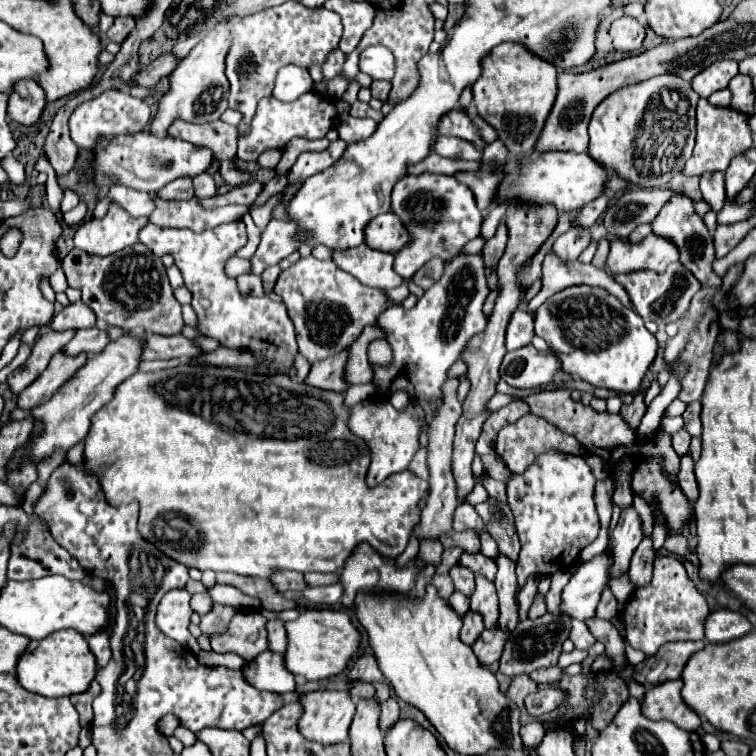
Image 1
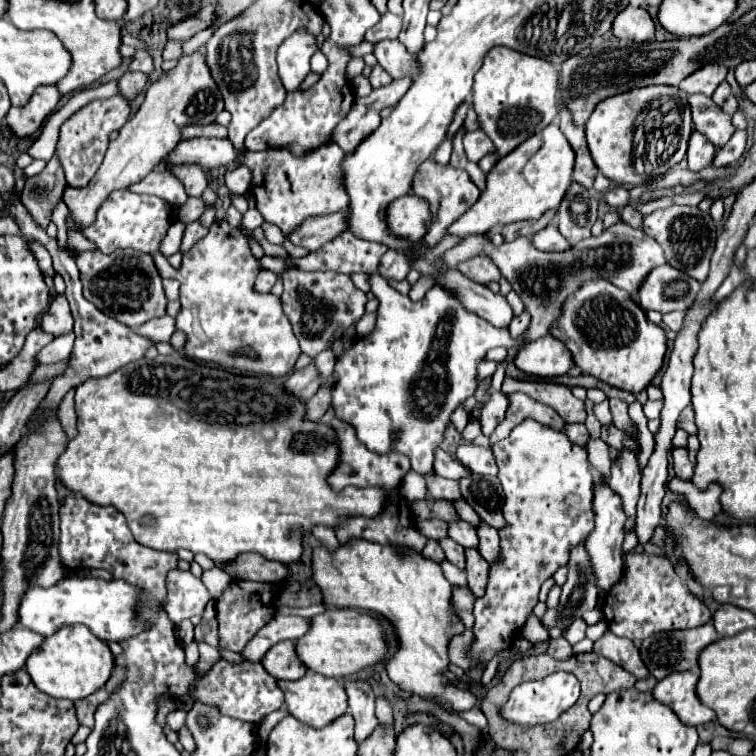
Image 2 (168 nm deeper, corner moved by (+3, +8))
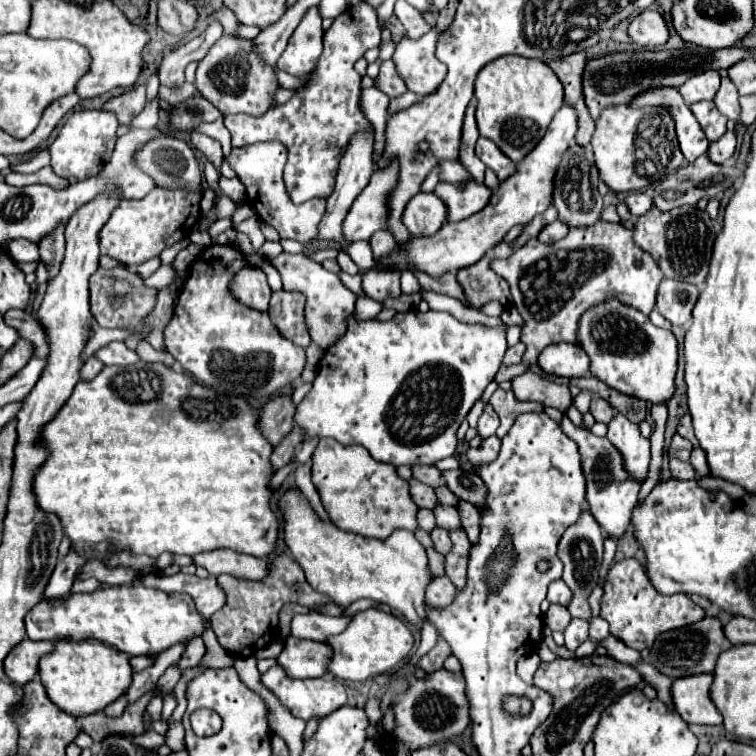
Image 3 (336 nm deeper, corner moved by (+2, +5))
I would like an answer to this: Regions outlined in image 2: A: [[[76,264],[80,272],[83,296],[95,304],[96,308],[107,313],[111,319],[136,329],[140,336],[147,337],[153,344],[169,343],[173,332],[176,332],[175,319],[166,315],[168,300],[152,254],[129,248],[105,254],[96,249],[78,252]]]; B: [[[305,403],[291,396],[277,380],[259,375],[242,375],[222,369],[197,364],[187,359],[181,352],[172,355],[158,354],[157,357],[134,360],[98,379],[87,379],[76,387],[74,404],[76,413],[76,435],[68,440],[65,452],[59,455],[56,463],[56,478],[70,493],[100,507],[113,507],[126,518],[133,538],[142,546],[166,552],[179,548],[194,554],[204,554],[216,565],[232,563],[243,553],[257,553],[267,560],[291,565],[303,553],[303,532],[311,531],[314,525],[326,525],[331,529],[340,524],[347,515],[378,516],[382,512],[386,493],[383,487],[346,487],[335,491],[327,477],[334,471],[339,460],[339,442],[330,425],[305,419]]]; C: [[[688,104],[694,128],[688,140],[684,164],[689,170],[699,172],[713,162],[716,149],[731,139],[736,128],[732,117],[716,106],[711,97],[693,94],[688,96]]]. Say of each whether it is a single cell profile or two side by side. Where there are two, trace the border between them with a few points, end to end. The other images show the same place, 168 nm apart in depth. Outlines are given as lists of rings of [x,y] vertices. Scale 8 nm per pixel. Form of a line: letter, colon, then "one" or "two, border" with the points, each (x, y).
A: two, border (165, 315), (149, 319), (135, 328)
B: one
C: two, border (694, 126), (705, 137), (716, 148)

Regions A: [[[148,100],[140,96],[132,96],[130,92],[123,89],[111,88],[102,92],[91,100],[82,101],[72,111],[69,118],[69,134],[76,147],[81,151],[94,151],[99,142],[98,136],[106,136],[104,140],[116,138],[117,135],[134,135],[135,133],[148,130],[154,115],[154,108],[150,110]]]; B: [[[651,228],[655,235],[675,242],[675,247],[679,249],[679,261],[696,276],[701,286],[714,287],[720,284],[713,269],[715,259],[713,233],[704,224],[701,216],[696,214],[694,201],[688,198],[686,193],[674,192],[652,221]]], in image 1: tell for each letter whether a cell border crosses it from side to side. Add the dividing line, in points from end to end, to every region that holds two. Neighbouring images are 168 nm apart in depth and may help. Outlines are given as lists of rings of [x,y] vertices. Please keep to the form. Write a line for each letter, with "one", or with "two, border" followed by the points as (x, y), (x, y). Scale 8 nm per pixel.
A: one
B: one

